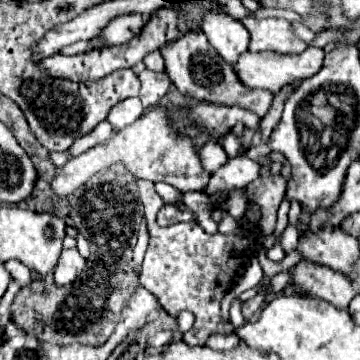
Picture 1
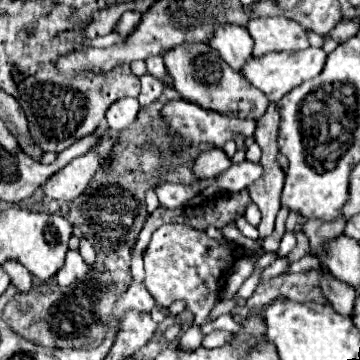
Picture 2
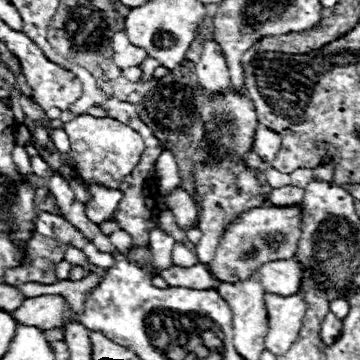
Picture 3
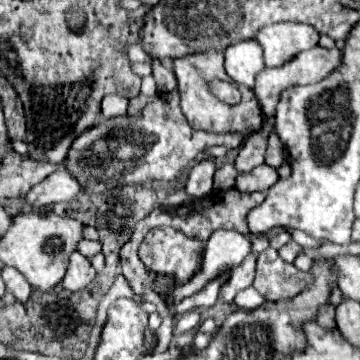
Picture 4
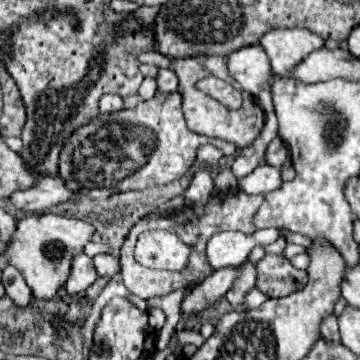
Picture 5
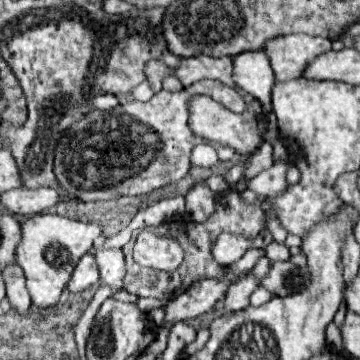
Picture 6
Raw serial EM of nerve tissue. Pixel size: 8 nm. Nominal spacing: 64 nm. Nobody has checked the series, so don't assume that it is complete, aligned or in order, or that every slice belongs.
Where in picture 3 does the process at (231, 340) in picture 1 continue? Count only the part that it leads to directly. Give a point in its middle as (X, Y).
(21, 158)

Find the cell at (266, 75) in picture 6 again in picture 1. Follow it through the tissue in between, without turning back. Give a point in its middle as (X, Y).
(228, 37)

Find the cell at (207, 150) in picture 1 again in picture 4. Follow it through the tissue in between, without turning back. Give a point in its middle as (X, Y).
(200, 185)

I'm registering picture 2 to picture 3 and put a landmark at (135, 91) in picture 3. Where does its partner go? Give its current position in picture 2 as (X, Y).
(110, 251)

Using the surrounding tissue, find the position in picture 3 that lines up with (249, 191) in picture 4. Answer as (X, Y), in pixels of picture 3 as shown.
(148, 242)

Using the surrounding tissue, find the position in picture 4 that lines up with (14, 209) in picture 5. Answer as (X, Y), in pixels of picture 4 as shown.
(14, 209)

